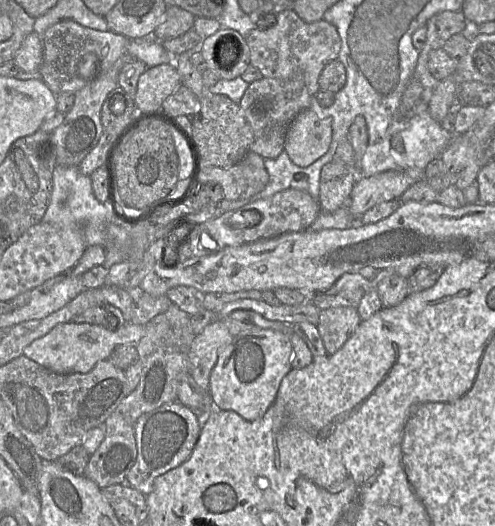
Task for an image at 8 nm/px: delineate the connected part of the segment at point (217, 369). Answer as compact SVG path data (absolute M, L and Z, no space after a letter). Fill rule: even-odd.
M272 329L234 336L219 353L211 371L209 392L218 410L232 410L247 421L264 416L274 403L280 383L292 369L293 347L288 332Z

